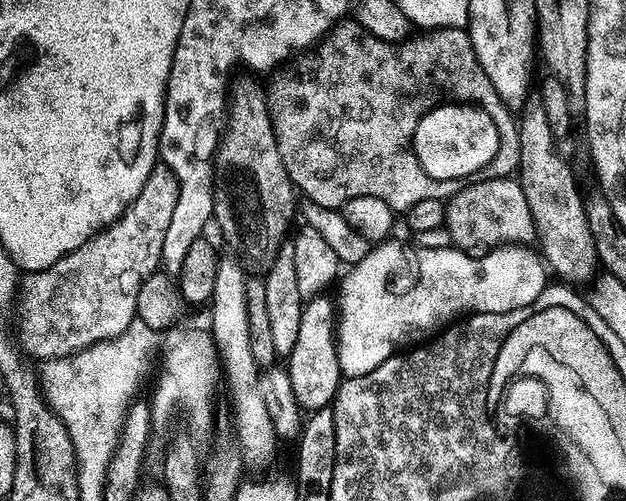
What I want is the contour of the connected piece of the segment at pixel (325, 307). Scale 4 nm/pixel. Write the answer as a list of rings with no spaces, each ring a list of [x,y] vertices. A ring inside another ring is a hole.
[[[321,293],[307,300],[302,313],[302,326],[298,329],[298,345],[286,356],[288,378],[286,384],[290,395],[305,412],[313,413],[329,406],[336,398],[341,374],[336,356],[336,335],[334,332],[334,303],[327,294]]]

